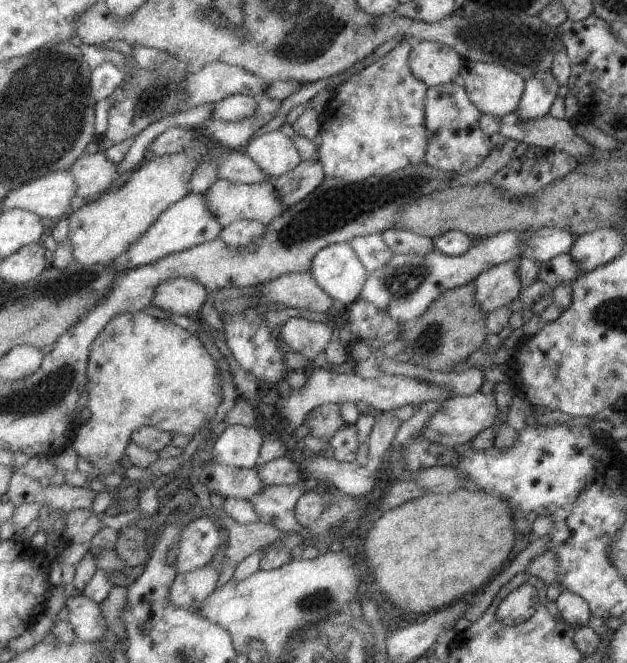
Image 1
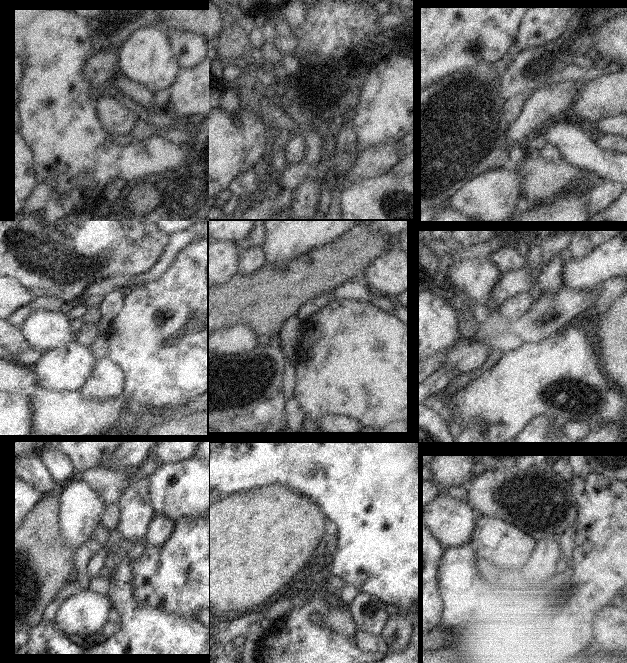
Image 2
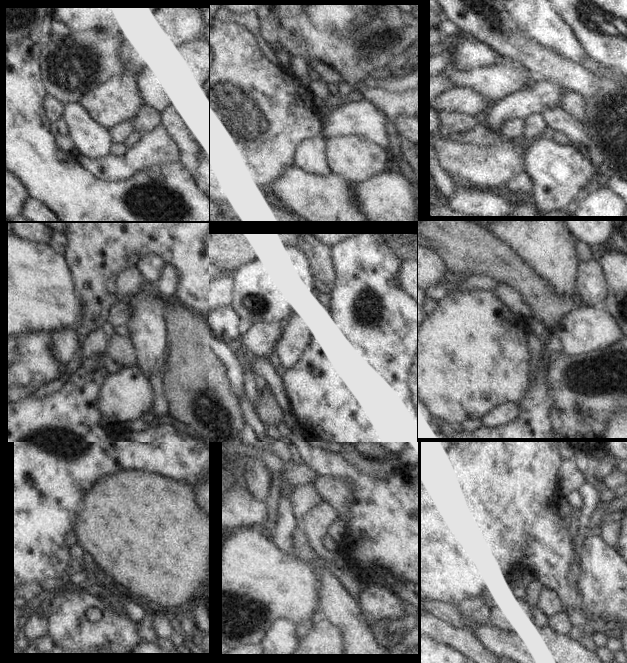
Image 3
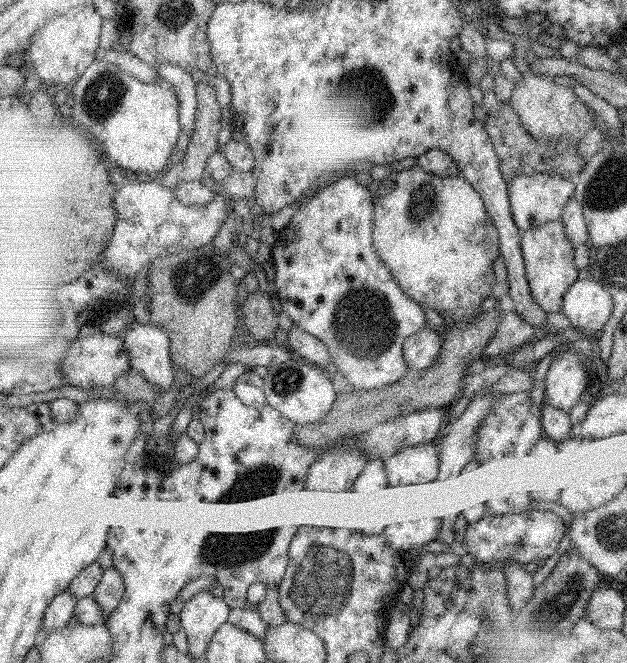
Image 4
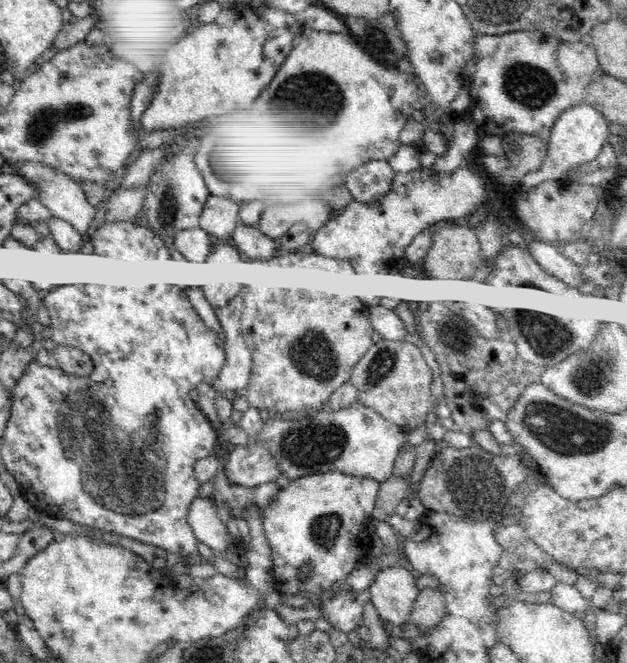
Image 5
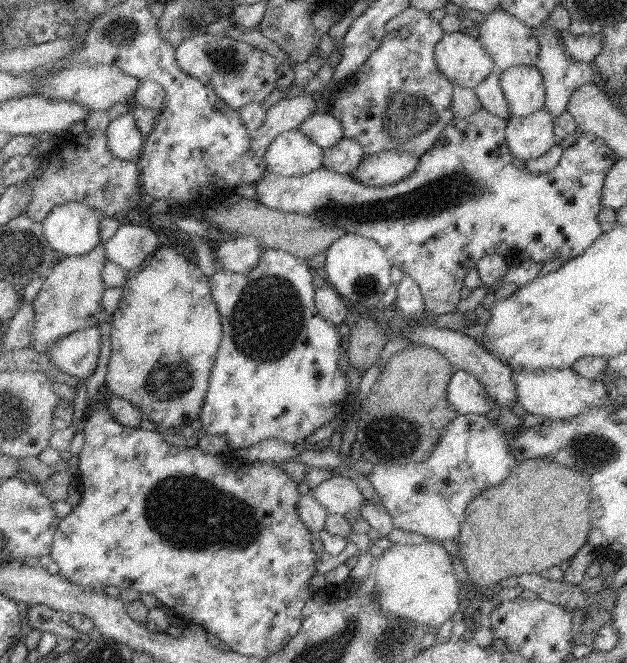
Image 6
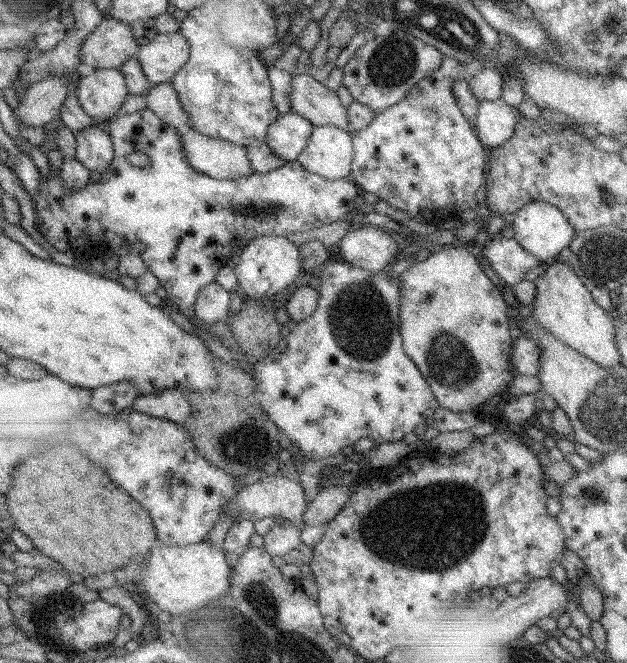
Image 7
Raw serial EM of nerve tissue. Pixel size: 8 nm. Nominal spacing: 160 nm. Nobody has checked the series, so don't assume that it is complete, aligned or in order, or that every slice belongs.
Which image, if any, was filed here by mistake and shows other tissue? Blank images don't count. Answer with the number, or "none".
5

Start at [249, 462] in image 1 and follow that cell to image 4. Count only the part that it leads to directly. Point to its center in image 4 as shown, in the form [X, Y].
[332, 284]

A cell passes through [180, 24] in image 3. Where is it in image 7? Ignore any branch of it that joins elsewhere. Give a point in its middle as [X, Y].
[108, 47]

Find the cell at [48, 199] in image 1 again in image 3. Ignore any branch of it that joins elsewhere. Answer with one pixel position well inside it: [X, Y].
[559, 172]

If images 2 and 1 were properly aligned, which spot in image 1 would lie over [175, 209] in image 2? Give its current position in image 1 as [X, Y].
[370, 420]

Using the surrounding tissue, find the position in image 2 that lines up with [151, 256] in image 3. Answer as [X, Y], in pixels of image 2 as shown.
[70, 461]

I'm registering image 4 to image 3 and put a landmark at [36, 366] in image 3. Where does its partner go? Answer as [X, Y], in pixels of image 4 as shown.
[46, 413]

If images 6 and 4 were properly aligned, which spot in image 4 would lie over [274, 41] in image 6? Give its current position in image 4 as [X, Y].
[473, 593]

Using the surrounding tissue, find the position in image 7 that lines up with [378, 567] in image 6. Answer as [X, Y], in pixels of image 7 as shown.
[248, 567]

